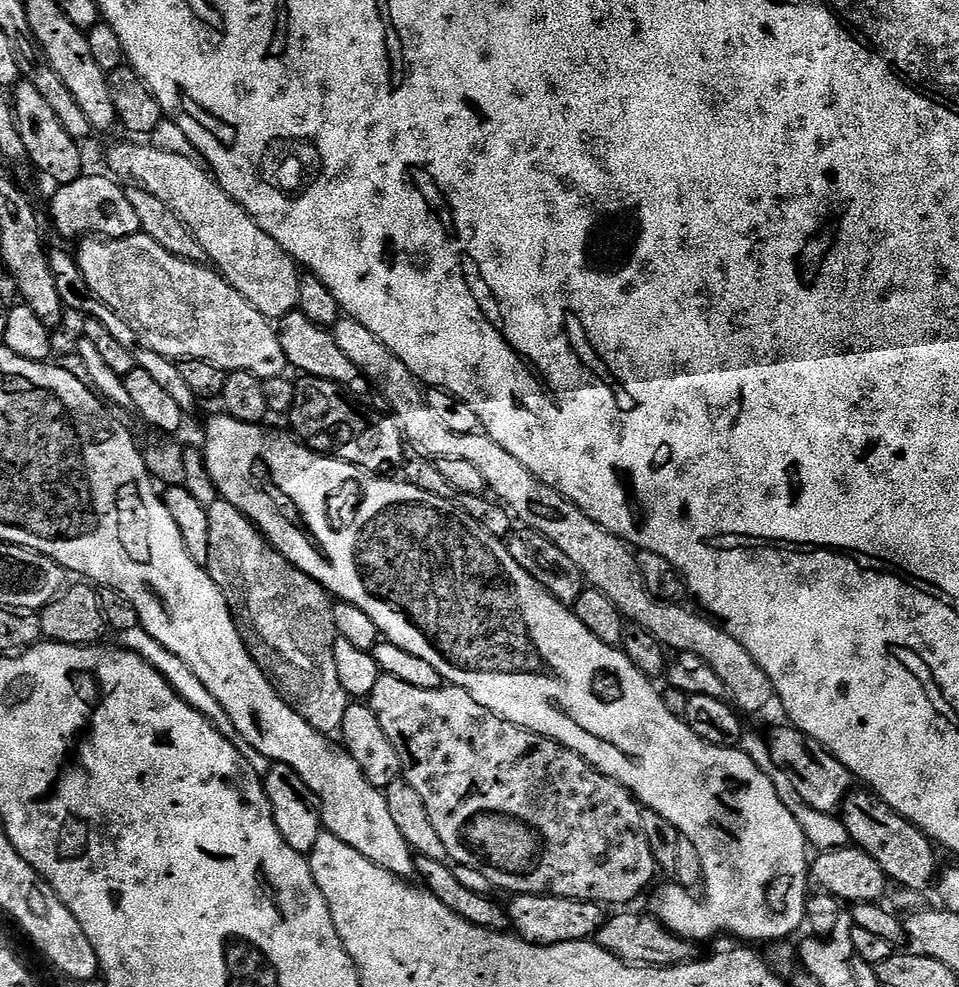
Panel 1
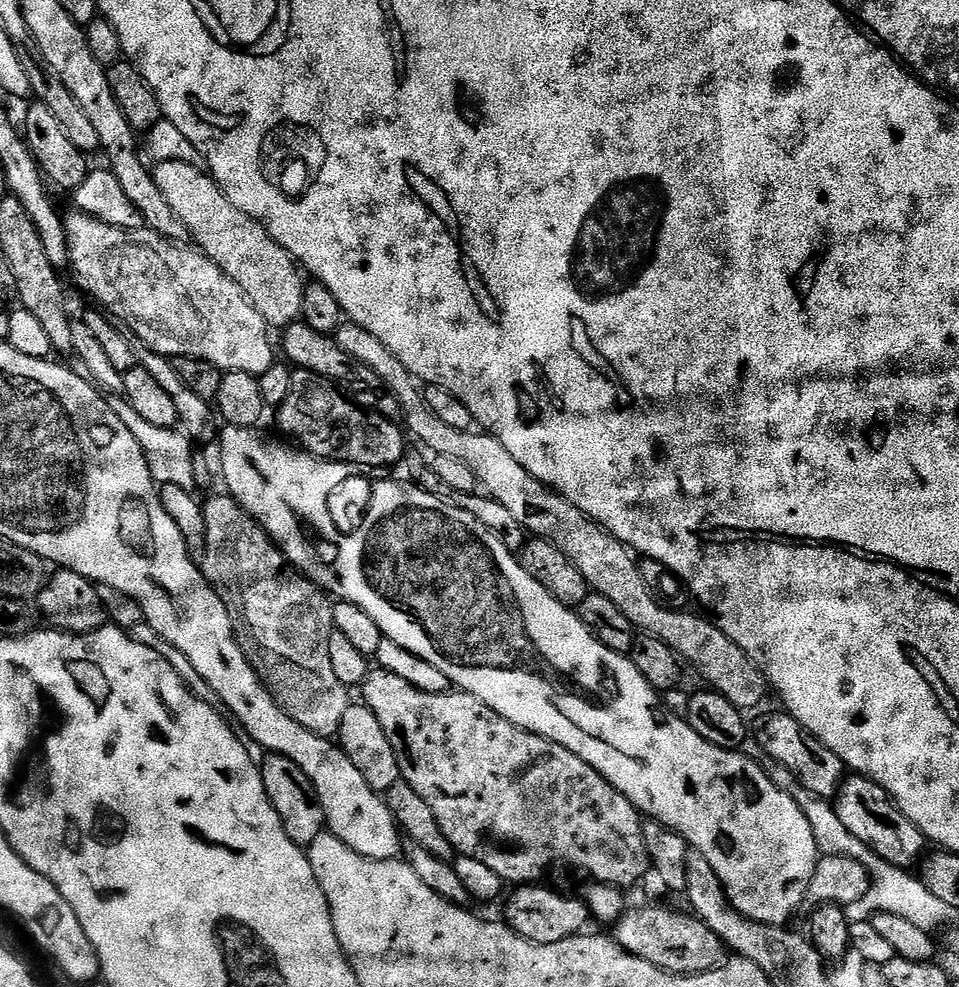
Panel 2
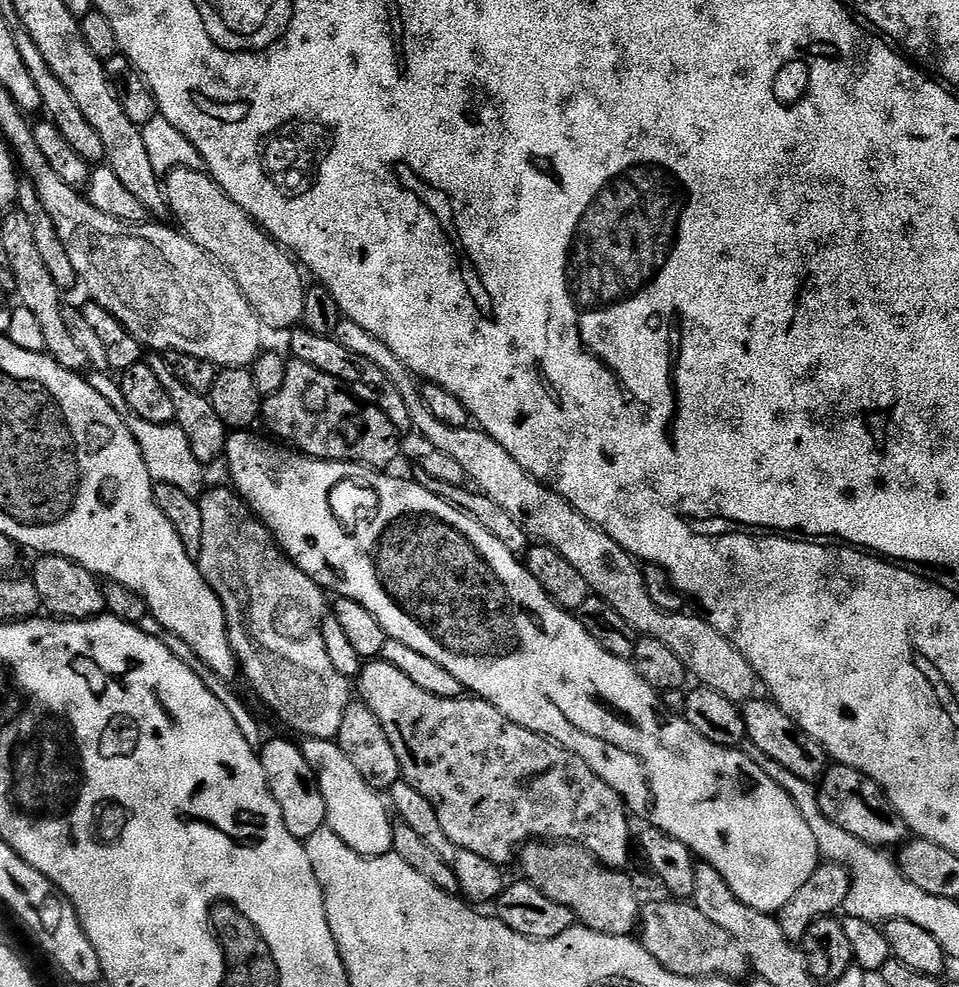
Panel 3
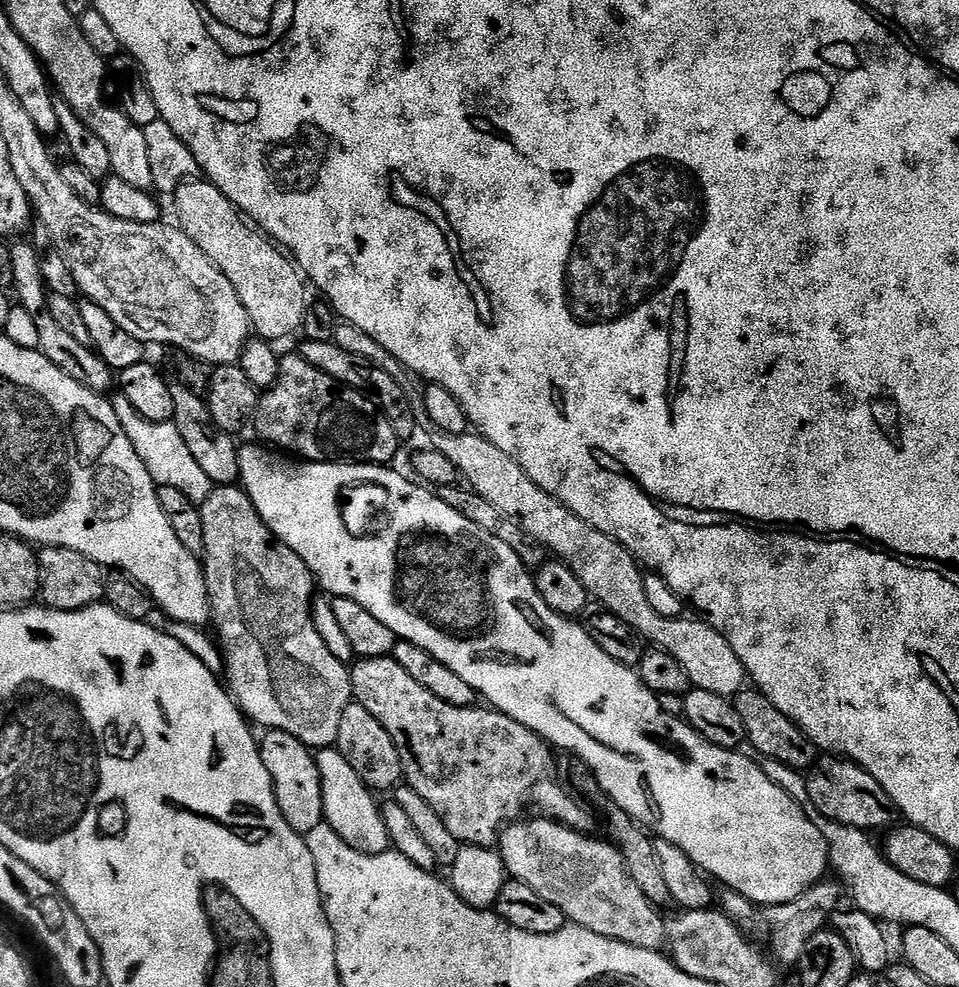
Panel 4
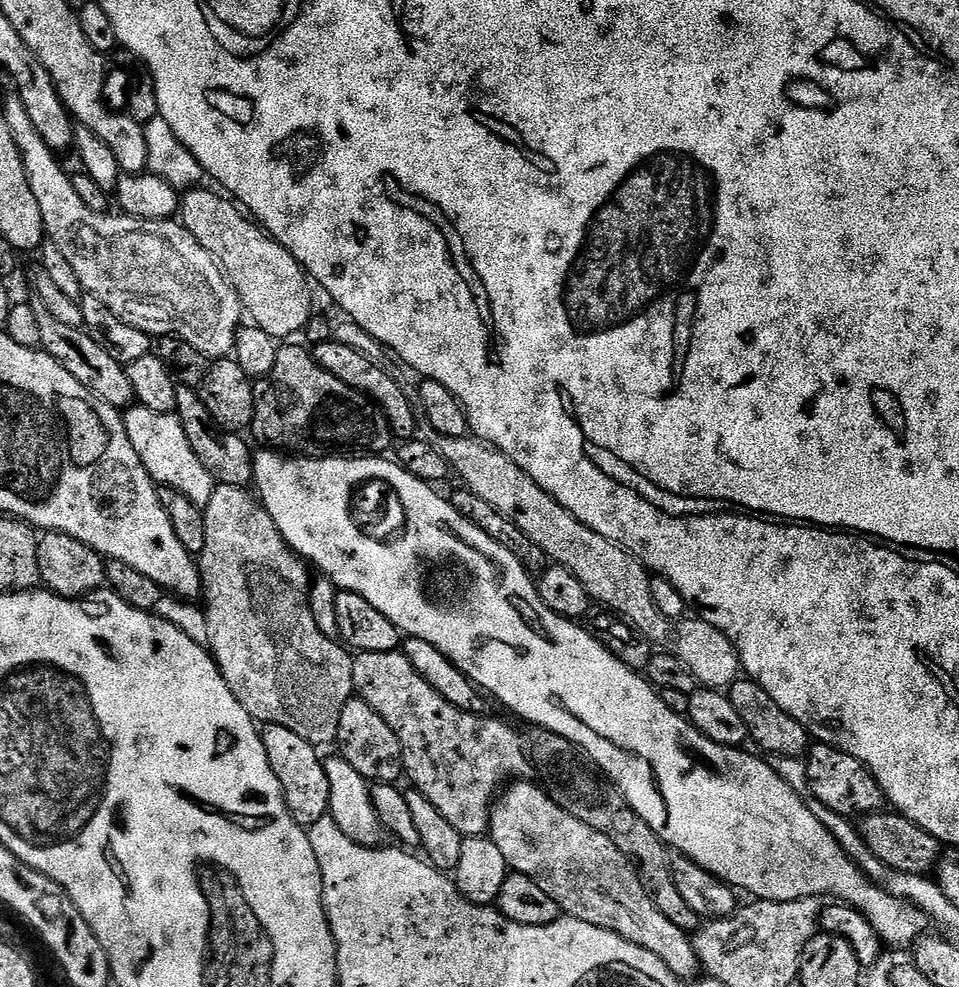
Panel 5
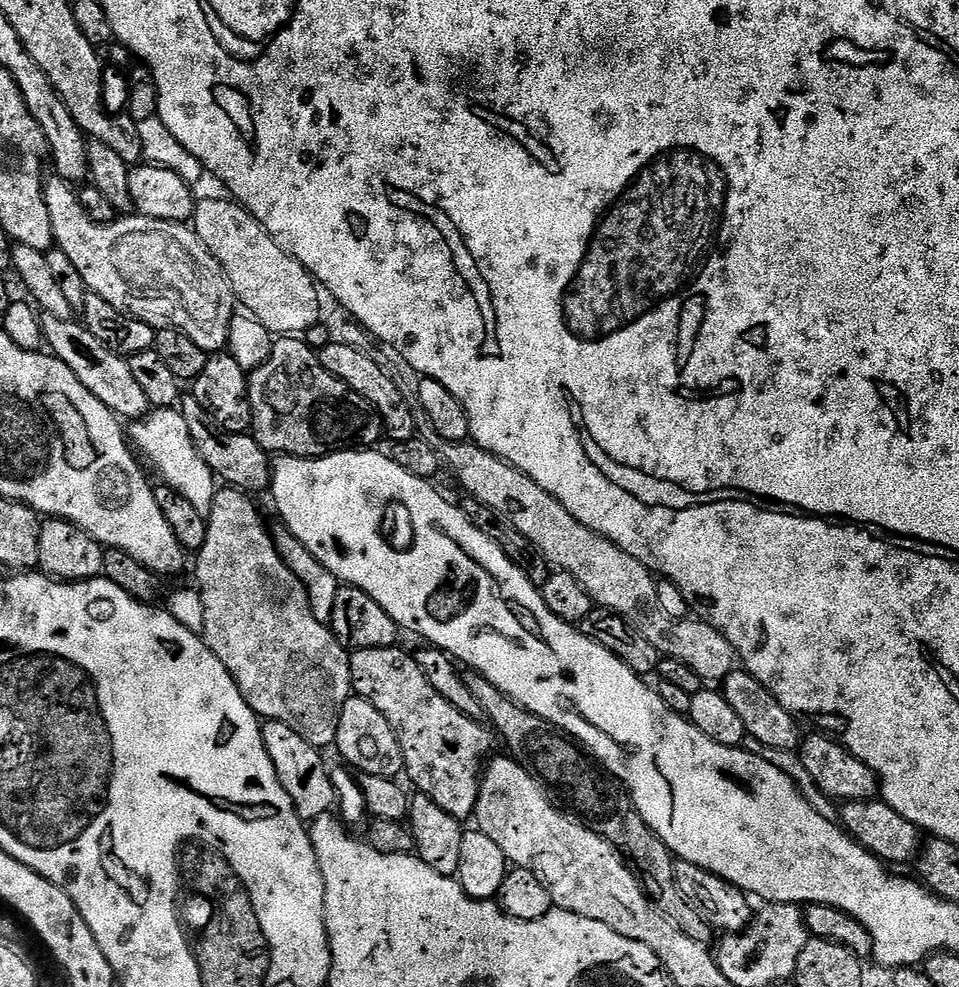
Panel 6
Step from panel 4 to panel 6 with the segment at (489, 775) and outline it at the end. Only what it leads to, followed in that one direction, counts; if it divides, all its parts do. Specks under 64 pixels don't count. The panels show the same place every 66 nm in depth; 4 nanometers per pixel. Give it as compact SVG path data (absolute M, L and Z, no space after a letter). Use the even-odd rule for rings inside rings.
M403 647L375 648L374 650L358 650L350 656L350 674L352 675L352 691L360 696L386 722L390 722L390 730L398 738L398 746L402 746L402 758L404 759L404 772L412 779L415 791L419 795L430 798L446 810L455 820L464 822L476 811L478 802L478 790L480 789L480 777L483 773L486 761L493 755L491 731L479 719L467 716L459 712L430 682L426 682L426 674L422 674L415 655L410 651L403 652Z

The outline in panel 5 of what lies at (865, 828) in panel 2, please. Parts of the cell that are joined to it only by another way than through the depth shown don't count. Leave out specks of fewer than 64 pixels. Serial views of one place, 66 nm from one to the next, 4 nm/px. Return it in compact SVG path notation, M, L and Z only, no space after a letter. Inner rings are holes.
M819 742L813 743L803 763L811 799L822 802L822 806L834 810L834 814L859 818L869 816L872 812L879 812L885 807L885 794L870 774L868 767L858 762L858 758L846 754L841 748Z

